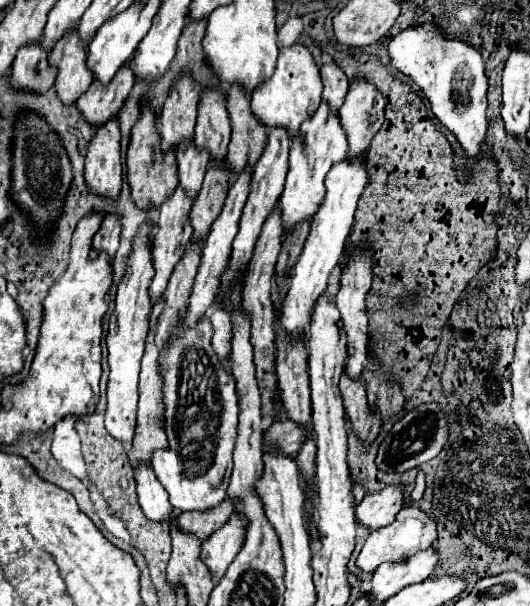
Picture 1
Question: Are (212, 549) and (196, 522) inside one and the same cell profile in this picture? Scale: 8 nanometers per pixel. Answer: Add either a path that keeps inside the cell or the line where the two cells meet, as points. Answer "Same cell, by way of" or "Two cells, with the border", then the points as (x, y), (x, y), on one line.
Two cells, with the border (202, 542), (207, 540), (207, 537), (210, 537), (217, 529), (223, 528), (223, 525), (235, 513)

